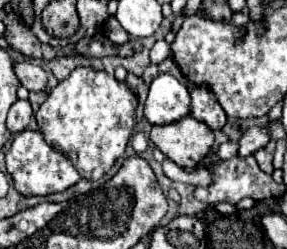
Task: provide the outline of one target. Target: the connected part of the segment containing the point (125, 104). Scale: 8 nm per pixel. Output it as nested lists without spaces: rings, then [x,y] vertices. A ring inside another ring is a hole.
[[[76,68],[48,94],[48,100],[36,112],[36,122],[44,140],[66,154],[82,178],[98,180],[124,154],[136,124],[134,112],[136,96],[124,82],[94,68]]]

